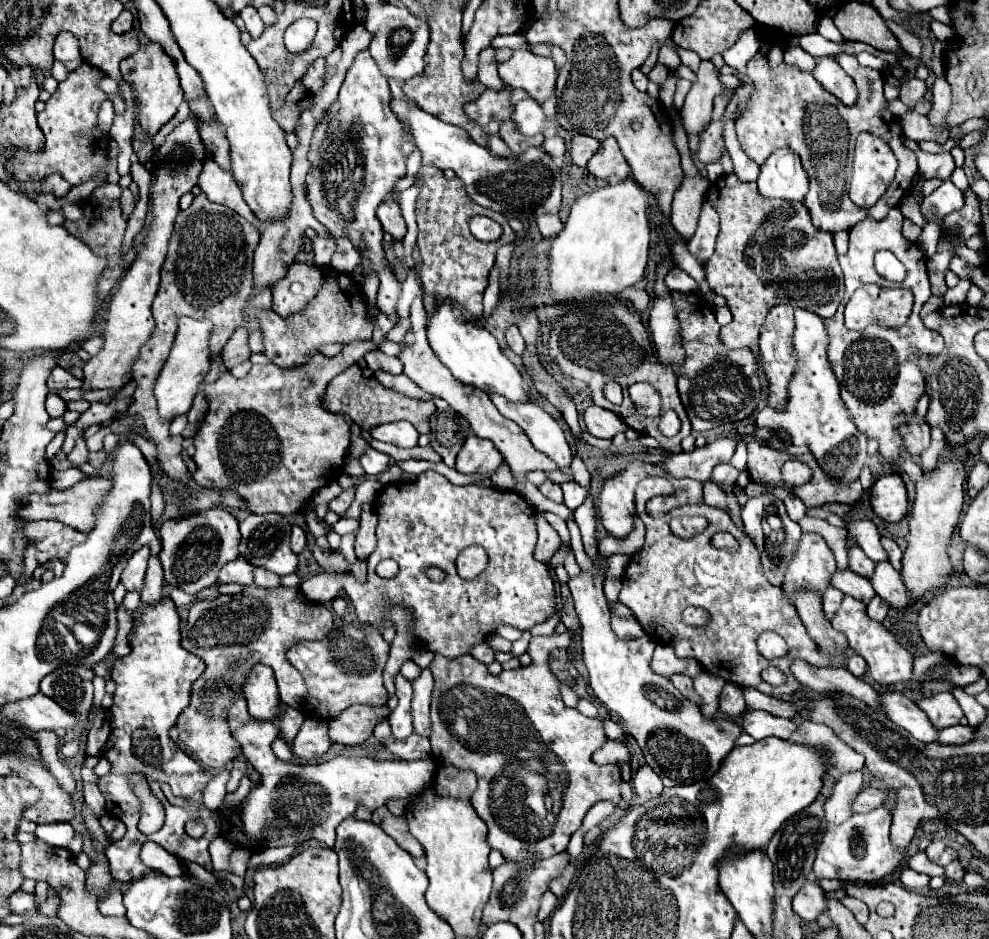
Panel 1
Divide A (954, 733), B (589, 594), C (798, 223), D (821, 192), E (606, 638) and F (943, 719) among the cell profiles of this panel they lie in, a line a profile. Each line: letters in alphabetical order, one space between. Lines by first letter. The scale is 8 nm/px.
A
B E
C
D
F

